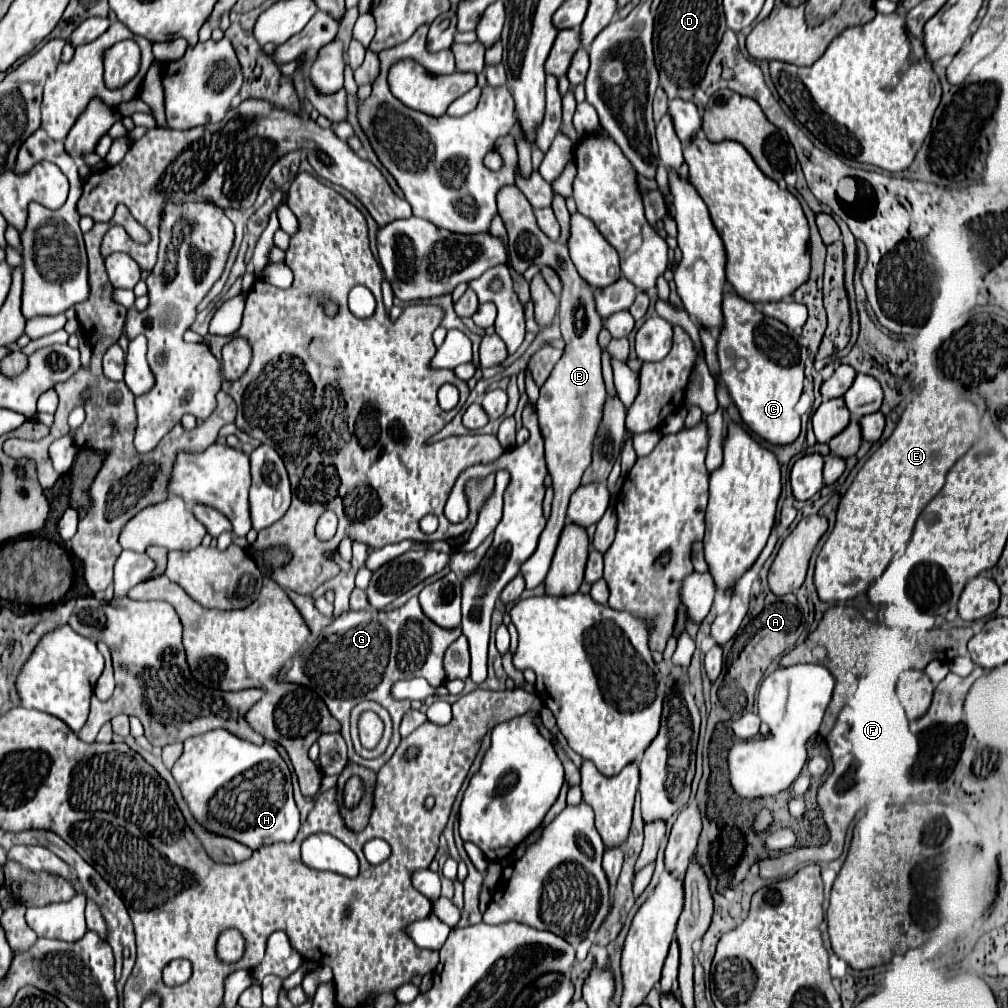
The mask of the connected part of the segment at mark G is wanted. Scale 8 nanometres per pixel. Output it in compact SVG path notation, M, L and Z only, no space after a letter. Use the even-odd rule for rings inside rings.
M411 597L403 607L391 611L345 611L321 631L321 635L317 637L317 645L305 645L301 651L297 651L285 681L313 689L325 701L329 713L341 723L343 737L349 749L349 761L379 771L379 767L387 761L387 757L393 755L395 747L399 745L399 723L405 715L405 701L397 701L391 695L393 683L401 679L423 677L429 681L429 685L439 687L445 681L443 653L459 635L459 629L447 631L431 623L423 615L417 597ZM363 699L377 701L391 715L393 737L389 741L389 747L385 749L387 757L383 753L377 759L363 759L353 751L353 743L349 737L349 711Z

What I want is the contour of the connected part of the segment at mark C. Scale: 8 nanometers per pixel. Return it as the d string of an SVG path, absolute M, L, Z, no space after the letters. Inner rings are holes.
M737 293L723 297L723 329L717 341L717 355L719 355L719 369L721 379L729 389L729 395L735 403L735 407L741 413L743 423L757 433L761 439L765 439L771 445L789 445L799 437L801 431L801 417L795 411L795 405L803 393L803 367L807 359L807 351L803 349L799 335L791 333L789 327L785 327L781 321L761 315L753 303L741 299ZM743 357L747 359L749 367L745 371L735 369L735 359Z

